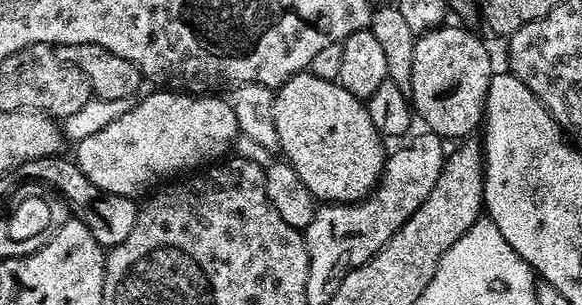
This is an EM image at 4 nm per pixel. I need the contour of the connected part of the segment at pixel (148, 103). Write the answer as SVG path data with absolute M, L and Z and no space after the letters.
M169 89L155 92L147 99L139 98L139 103L104 125L100 133L77 140L78 168L101 191L138 197L141 191L149 192L163 181L221 160L225 151L235 146L240 132L236 113L227 100L213 99L210 93L175 93Z

